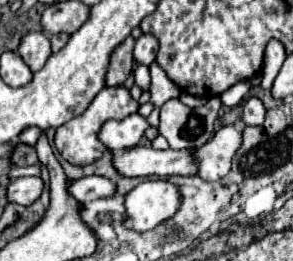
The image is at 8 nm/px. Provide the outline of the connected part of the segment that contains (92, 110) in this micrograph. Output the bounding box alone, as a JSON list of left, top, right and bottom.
[54,85,138,167]

